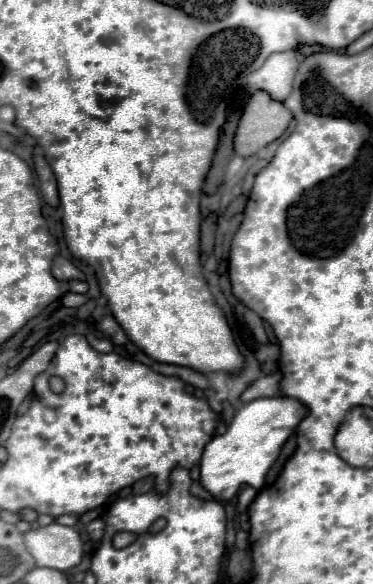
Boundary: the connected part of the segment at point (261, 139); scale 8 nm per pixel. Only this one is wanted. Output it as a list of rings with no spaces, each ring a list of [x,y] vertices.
[[[257,90],[239,120],[235,134],[235,152],[239,156],[253,156],[287,130],[291,122],[291,112],[267,92]]]

